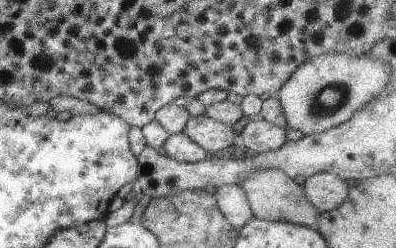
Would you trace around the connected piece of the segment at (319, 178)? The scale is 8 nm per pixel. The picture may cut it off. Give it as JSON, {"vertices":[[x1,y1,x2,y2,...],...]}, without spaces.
{"vertices":[[319,172,310,175,302,185,306,200,319,212,338,208,347,197,345,181,335,174]]}

